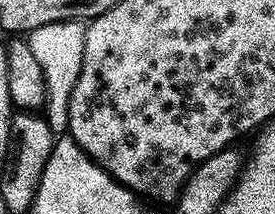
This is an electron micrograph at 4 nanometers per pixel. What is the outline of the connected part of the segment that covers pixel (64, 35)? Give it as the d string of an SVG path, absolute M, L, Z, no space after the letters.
M77 20L46 24L30 32L26 41L45 74L47 101L43 112L49 122L50 130L56 136L64 135L68 126L69 98L73 94L73 86L77 86L77 78L81 74L81 62L85 54L84 25Z

